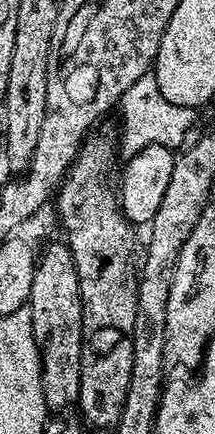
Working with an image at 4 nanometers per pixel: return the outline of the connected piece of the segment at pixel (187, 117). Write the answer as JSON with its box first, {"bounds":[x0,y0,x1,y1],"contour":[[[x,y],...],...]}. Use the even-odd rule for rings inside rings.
{"bounds":[119,72,197,159],"contour":[[[151,72],[141,76],[141,79],[137,80],[128,92],[125,92],[119,105],[120,112],[123,124],[121,136],[119,135],[119,151],[124,159],[140,154],[145,147],[155,143],[161,143],[163,147],[169,147],[172,150],[182,147],[186,143],[185,138],[197,116],[194,109],[175,106],[168,102],[159,90],[154,73]]]}

